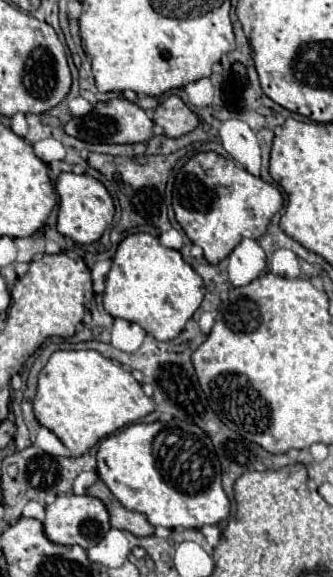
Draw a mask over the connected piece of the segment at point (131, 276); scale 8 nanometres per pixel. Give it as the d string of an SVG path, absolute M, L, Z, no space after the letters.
M138 232L126 236L106 276L104 310L114 318L138 322L156 340L174 340L204 298L202 276L184 262L178 250L164 248L156 236Z

